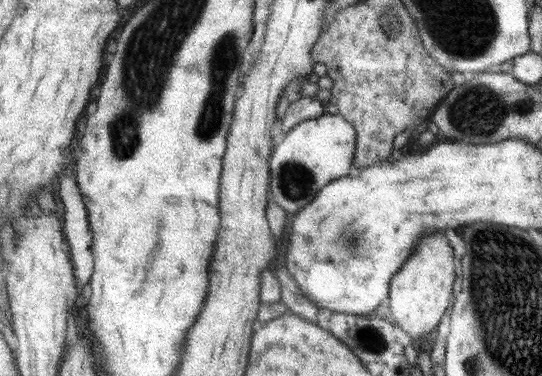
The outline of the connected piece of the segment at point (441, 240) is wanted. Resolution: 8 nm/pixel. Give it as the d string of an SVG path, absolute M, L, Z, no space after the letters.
M433 232L423 238L413 252L413 256L405 262L403 270L393 278L389 308L393 322L413 338L413 344L425 340L429 332L433 332L443 316L445 308L451 302L453 286L453 250L441 232Z

